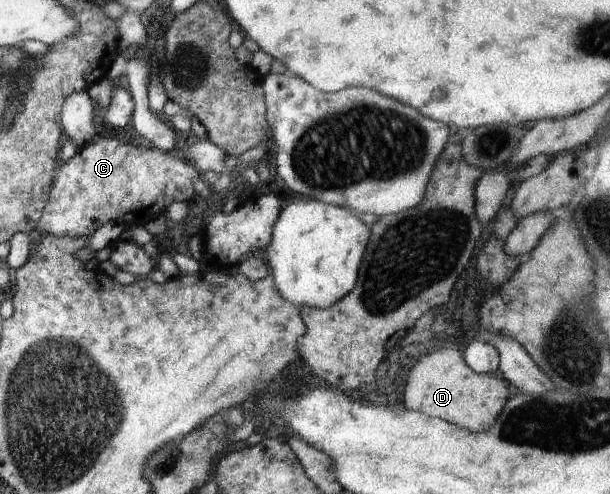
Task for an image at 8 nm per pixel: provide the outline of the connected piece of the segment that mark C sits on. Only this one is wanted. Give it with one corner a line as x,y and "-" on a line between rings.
104,137
95,139
55,171
55,177
44,206
41,218
36,225
35,235
51,233
53,236
88,236
105,223
115,221
125,226
144,226
145,223
164,215
166,208
174,202
197,202
198,195
194,183
202,174
196,166
181,156
177,150
163,152
156,146
145,148
132,143
120,143
118,139

